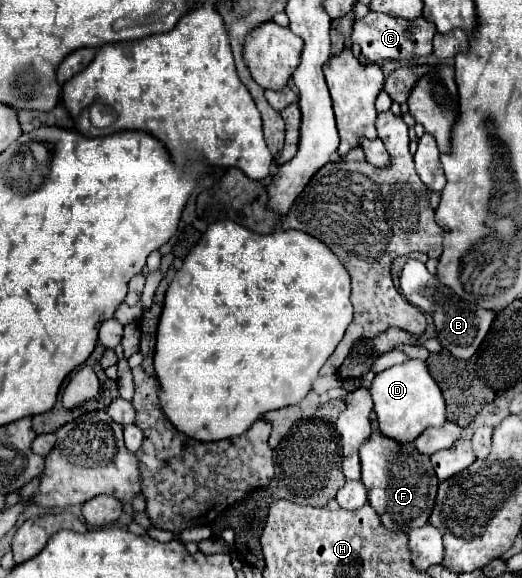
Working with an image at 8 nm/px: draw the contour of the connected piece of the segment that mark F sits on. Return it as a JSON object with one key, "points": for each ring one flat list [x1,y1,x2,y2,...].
{"points":[[373,432,359,450,361,482,367,488,369,504,379,514,383,526,391,532,425,526,435,506,439,480,433,472,429,456,419,454,413,444,397,444,395,440]]}

